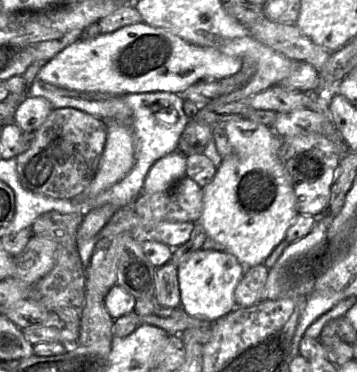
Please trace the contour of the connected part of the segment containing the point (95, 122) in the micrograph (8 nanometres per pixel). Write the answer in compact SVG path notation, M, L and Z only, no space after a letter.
M54 108L35 131L31 147L16 157L18 179L25 189L34 193L76 200L97 173L106 138L102 119L74 108Z

